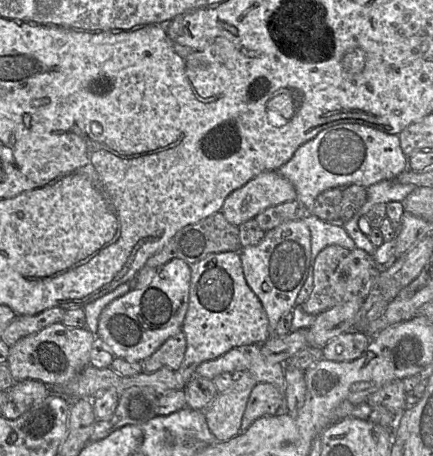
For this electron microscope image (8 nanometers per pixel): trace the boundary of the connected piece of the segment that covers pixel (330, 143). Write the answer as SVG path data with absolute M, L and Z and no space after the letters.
M340 124L321 131L316 137L300 146L292 158L277 172L293 184L297 194L296 200L303 203L308 214L313 209L317 197L328 189L344 188L352 184L366 187L366 202L350 220L343 224L343 227L356 247L373 257L376 247L360 230L359 219L375 204L401 202L416 189L417 186L414 184L401 184L395 180L407 169L409 169L409 159L402 151L398 134L388 134L359 124Z

